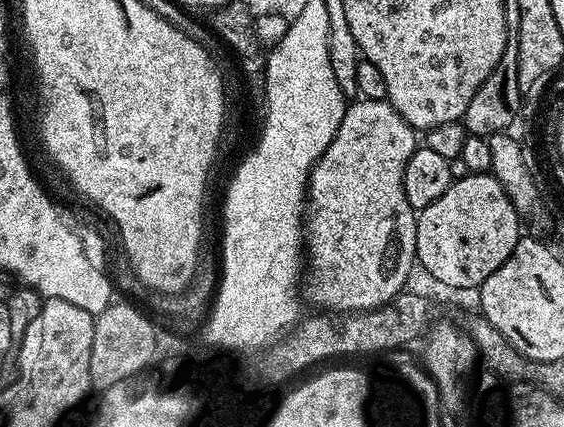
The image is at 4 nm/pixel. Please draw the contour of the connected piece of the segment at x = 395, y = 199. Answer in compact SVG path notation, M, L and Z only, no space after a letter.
M358 98L350 102L345 108L345 116L327 149L322 153L321 160L313 167L309 177L309 190L307 192L308 202L311 204L311 214L307 219L307 251L311 256L311 263L321 268L323 276L323 291L329 292L331 305L335 309L355 311L354 313L369 313L374 309L381 309L384 305L392 302L402 294L403 286L406 284L408 275L414 270L417 246L415 245L415 233L417 232L417 215L413 207L405 200L403 189L403 173L409 158L419 146L418 136L414 128L397 112L385 99L363 99Z

